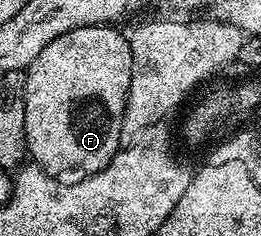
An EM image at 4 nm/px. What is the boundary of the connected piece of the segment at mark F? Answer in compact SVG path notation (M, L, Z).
M91 25L66 31L54 43L46 43L24 73L26 153L51 177L102 171L122 148L132 52L127 36L116 29Z

